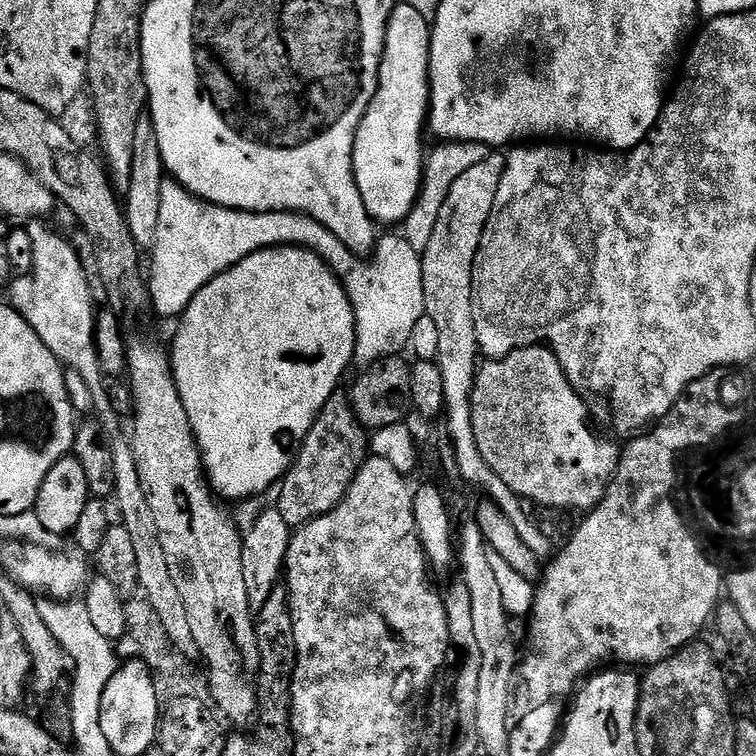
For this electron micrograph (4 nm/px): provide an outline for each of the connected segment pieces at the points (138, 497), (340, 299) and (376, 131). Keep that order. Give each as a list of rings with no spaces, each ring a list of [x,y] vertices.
[[[127,439],[112,440],[114,454],[114,482],[116,491],[114,498],[120,506],[123,526],[130,530],[130,543],[134,546],[134,558],[138,561],[138,588],[143,599],[153,607],[169,632],[170,641],[186,659],[196,662],[201,659],[198,642],[194,642],[194,633],[190,627],[190,617],[186,615],[186,605],[182,602],[182,594],[178,594],[178,585],[170,575],[170,565],[166,563],[166,553],[162,550],[162,538],[158,538],[158,525],[154,519],[154,510],[150,510],[150,502],[146,502],[146,490],[142,490],[142,478],[138,478],[138,462],[134,462],[134,450]]]
[[[267,248],[255,252],[238,262],[234,267],[228,268],[218,274],[190,302],[190,306],[179,317],[180,329],[172,340],[170,359],[172,373],[178,386],[178,394],[182,398],[182,406],[186,406],[186,414],[190,418],[190,426],[196,435],[196,445],[200,448],[200,455],[204,457],[204,470],[212,491],[217,497],[228,500],[248,500],[268,487],[279,485],[284,476],[292,467],[300,447],[310,434],[314,422],[319,418],[320,412],[326,406],[330,397],[337,395],[340,379],[348,367],[353,367],[356,355],[356,315],[352,309],[350,298],[344,289],[344,283],[326,266],[318,254],[305,248]]]
[[[397,3],[396,9],[388,19],[388,30],[384,39],[384,58],[380,63],[380,82],[362,122],[354,144],[354,178],[362,194],[362,202],[369,216],[377,225],[403,225],[405,219],[416,207],[420,189],[424,187],[424,169],[426,167],[426,148],[424,136],[428,122],[428,105],[432,102],[432,86],[428,80],[430,74],[430,56],[433,25],[422,18],[413,6]]]

